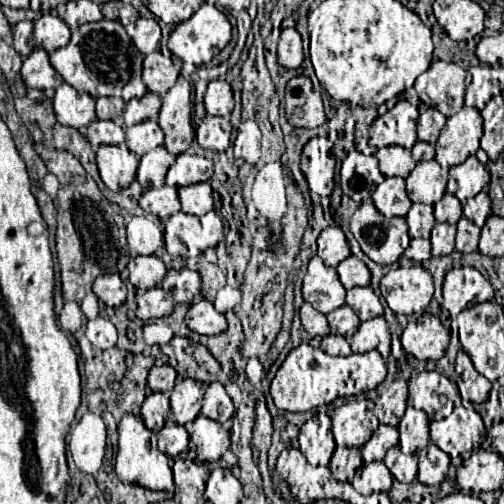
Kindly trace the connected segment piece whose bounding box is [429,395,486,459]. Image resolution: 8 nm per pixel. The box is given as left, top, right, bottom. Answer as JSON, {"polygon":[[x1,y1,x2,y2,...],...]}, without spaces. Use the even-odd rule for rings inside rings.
{"polygon":[[457,395,451,415,440,421,432,421,429,435,433,444,454,459,464,452,471,452,473,443,485,437,486,428,481,416,474,409,466,409,460,395]]}

